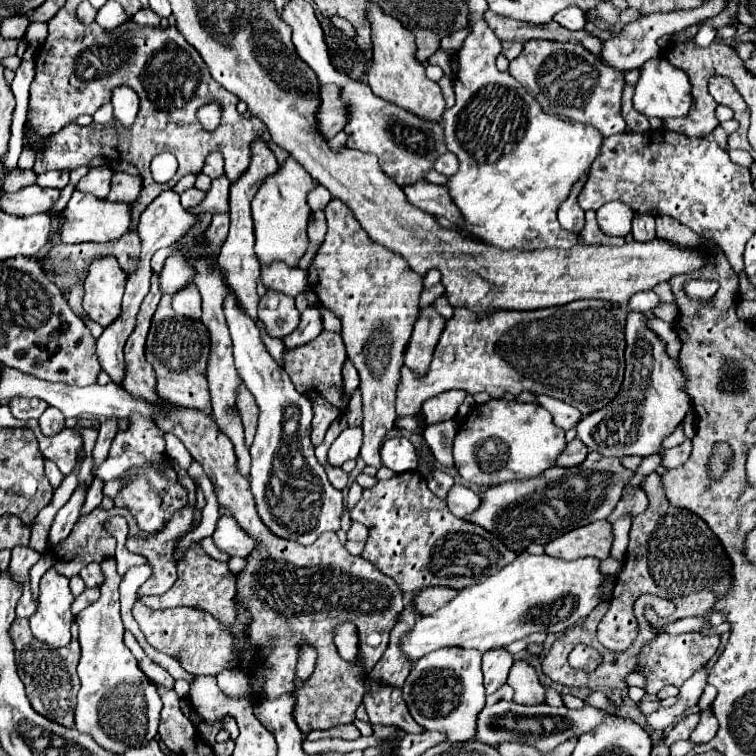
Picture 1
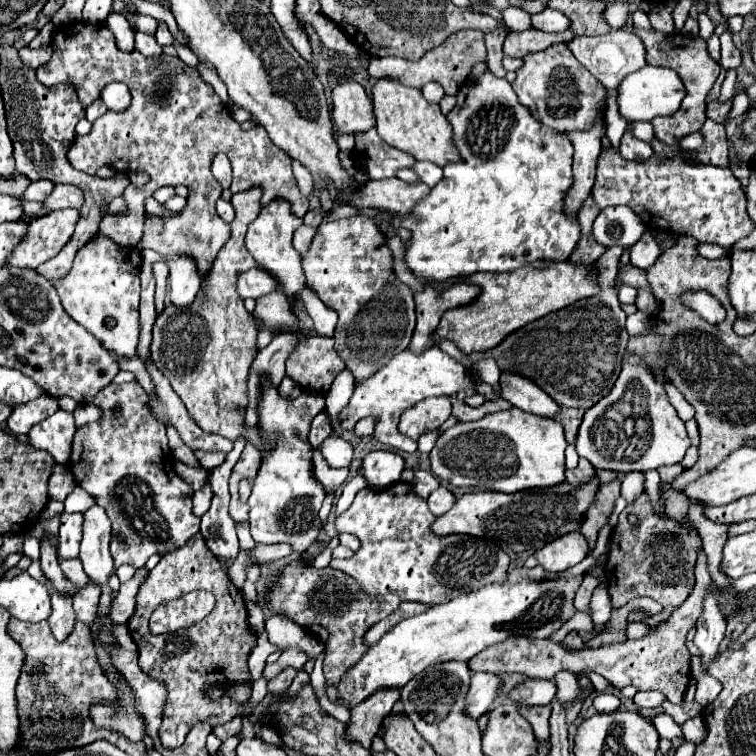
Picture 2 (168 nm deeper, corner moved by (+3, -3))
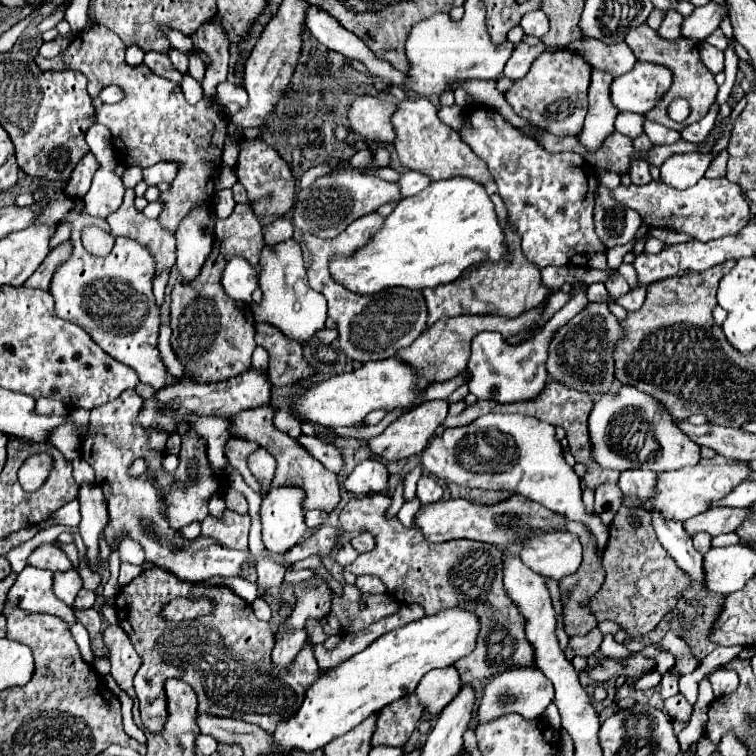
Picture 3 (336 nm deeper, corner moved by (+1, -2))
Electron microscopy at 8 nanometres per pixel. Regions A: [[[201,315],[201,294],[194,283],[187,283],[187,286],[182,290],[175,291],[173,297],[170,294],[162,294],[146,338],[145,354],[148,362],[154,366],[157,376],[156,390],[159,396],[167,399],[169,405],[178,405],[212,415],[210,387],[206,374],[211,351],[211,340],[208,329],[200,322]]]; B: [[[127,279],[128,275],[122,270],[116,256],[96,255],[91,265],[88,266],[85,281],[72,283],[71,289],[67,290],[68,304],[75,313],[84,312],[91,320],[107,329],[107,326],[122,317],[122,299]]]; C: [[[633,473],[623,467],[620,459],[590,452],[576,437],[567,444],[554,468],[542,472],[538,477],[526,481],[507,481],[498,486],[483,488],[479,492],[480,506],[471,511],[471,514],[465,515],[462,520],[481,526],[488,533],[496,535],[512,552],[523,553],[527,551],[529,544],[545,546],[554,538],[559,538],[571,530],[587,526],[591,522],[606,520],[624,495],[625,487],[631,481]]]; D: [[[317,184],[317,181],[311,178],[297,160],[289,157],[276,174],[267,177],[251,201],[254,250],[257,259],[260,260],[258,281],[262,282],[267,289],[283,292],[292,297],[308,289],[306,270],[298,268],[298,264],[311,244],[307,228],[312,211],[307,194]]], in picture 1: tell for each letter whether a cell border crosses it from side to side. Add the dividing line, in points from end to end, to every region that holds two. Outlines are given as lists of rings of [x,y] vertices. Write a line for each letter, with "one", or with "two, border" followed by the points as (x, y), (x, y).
A: two, border (172, 297), (171, 307), (177, 313), (187, 315), (199, 321)
B: two, border (84, 281), (81, 298), (82, 311)
C: two, border (589, 451), (581, 462), (572, 466), (555, 465)
D: two, border (260, 263), (280, 260), (289, 266), (297, 267)

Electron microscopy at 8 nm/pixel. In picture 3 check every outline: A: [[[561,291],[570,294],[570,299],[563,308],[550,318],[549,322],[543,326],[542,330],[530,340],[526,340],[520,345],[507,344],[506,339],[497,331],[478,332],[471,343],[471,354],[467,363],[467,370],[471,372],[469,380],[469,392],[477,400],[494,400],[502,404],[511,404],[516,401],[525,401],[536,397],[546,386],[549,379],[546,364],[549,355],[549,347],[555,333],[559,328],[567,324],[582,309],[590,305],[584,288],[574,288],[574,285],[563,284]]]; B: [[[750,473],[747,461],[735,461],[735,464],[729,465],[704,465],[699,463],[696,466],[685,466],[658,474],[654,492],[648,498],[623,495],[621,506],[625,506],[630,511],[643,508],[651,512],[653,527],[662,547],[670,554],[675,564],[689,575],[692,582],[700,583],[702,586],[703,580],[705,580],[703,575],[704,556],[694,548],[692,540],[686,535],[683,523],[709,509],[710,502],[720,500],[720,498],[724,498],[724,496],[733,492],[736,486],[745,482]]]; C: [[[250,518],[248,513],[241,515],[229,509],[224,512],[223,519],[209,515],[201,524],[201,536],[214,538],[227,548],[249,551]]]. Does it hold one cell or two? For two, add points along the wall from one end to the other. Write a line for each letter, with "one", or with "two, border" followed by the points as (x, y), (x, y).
A: one
B: two, border (651, 513), (657, 512), (668, 520), (683, 522)
C: one

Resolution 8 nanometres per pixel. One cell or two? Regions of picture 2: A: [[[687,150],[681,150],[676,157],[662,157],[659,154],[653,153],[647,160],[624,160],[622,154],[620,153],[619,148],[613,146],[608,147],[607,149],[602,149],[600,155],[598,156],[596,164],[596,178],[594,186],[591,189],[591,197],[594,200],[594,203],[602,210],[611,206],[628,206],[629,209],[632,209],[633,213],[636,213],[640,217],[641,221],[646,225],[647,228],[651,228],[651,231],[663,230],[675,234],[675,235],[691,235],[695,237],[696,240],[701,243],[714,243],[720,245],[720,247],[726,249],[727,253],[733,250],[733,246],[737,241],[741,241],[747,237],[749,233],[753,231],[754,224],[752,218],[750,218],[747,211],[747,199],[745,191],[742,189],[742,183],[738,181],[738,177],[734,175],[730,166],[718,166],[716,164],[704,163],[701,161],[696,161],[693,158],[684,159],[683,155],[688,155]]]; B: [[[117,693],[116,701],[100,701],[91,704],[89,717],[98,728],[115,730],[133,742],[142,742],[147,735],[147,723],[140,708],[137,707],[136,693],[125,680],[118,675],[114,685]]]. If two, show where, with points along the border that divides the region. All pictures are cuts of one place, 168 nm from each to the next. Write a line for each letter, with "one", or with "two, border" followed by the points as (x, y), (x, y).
A: one
B: one

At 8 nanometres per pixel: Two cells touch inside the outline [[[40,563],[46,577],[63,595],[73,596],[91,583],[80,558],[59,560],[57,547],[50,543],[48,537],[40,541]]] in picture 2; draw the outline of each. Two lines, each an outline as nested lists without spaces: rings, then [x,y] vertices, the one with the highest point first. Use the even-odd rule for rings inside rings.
[[[44,537],[40,541],[40,563],[46,577],[59,592],[63,592],[63,595],[73,596],[80,590],[80,587],[71,583],[62,572],[59,558],[57,558],[57,547],[50,543],[48,537]]]
[[[72,558],[66,560],[59,560],[60,568],[67,579],[71,581],[77,587],[84,587],[86,584],[90,584],[90,579],[86,572],[84,572],[82,561],[80,558]]]

